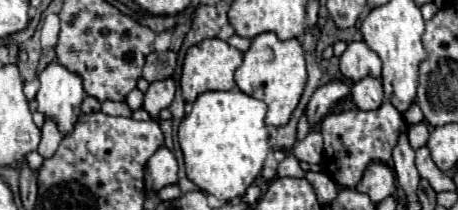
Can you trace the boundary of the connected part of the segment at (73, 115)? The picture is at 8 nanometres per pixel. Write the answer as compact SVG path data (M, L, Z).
M51 63L39 75L41 87L37 93L37 109L49 119L55 119L55 125L63 135L75 127L75 119L81 115L81 103L85 99L81 79L67 71L59 63Z

